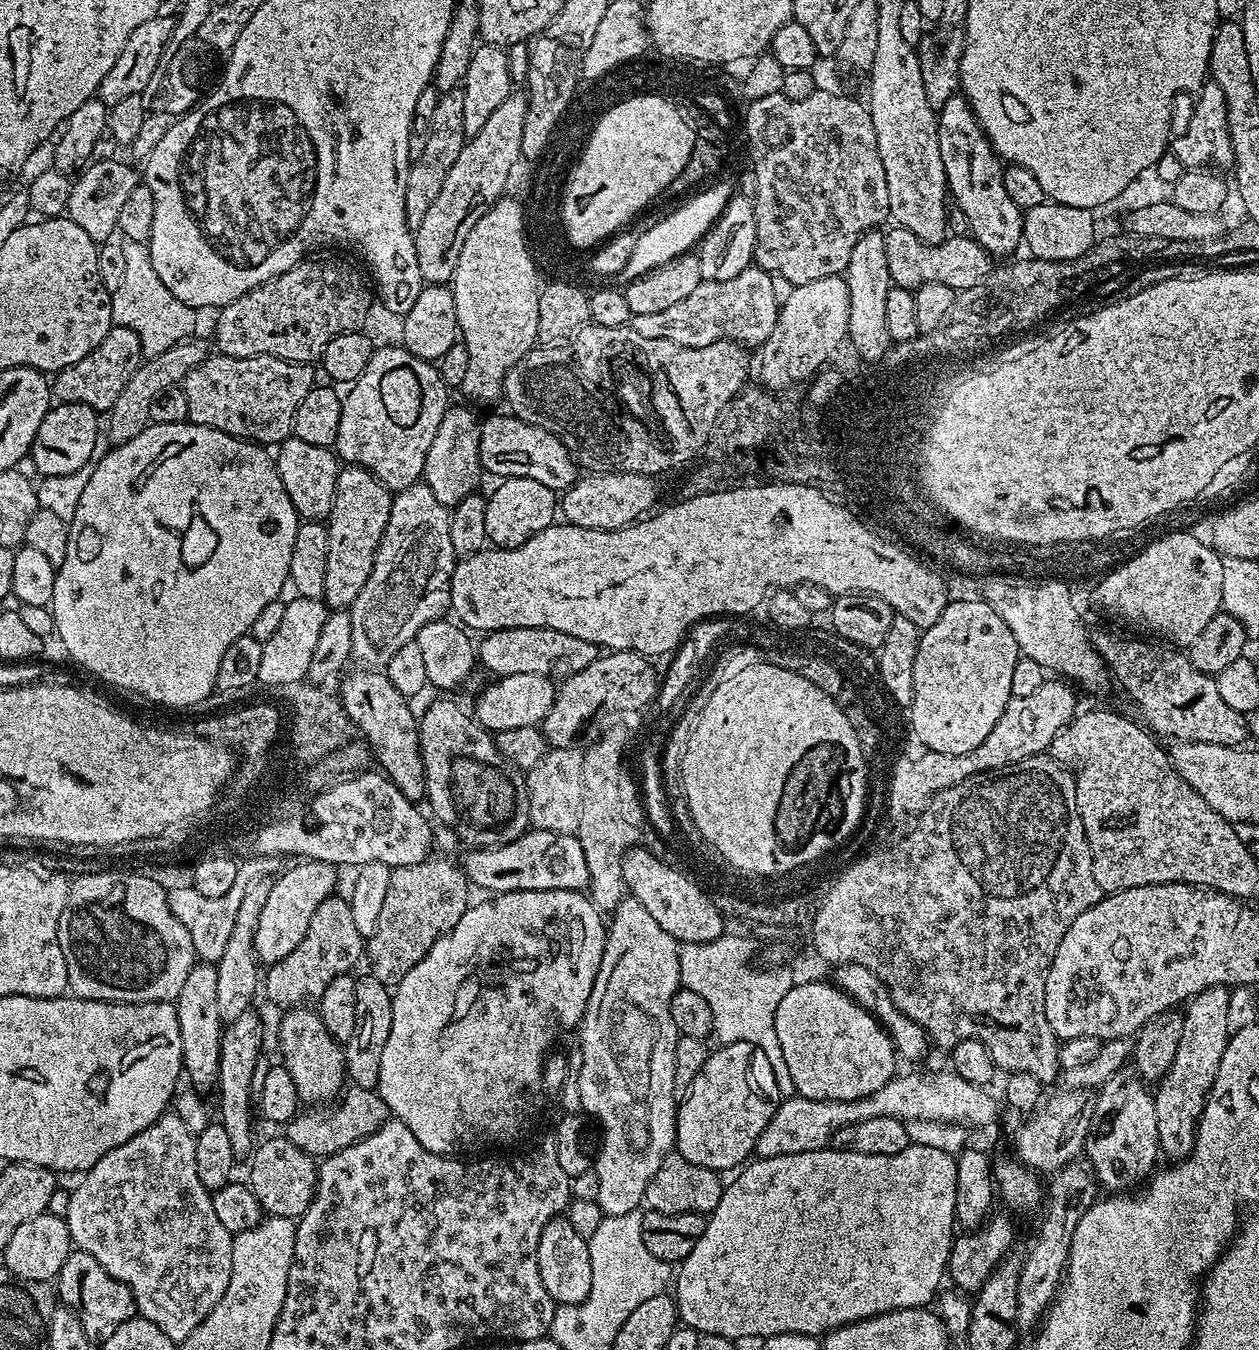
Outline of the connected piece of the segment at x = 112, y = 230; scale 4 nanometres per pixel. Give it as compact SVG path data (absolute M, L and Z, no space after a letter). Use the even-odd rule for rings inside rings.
M120 158L108 161L91 161L72 180L72 189L68 199L67 219L74 221L90 238L97 242L108 242L117 235L118 213L126 203L127 196L134 191L134 186L141 183L142 176ZM113 235L113 236L112 236Z

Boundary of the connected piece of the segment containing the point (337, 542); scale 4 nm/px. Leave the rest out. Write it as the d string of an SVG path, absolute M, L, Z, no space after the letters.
M376 500L368 504L368 512L344 512L343 503L337 502L326 521L327 554L322 599L329 609L347 610L354 598L362 594L362 586L373 569L377 546L380 545L386 522L389 521L387 507Z

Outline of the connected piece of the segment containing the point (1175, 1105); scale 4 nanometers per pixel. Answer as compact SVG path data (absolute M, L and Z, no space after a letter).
M1216 984L1213 988L1207 988L1193 996L1191 1000L1187 1001L1186 1007L1183 1009L1184 1021L1182 1022L1182 1038L1178 1038L1178 1050L1174 1053L1174 1062L1170 1062L1170 1068L1166 1070L1166 1074L1161 1078L1154 1088L1154 1099L1156 1101L1156 1113L1158 1114L1158 1142L1160 1143L1160 1151L1165 1157L1169 1156L1169 1161L1179 1162L1185 1160L1190 1153L1192 1147L1196 1145L1196 1128L1200 1125L1200 1115L1204 1109L1205 1102L1208 1101L1208 1092L1214 1086L1214 1078L1218 1074L1218 1066L1222 1062L1222 1054L1228 1045L1228 1038L1230 1035L1230 1025L1228 1023L1228 1009L1230 1001L1228 1001L1229 989L1223 984Z

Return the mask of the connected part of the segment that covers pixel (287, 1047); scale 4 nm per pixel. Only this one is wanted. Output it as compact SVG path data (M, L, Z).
M292 1006L280 1020L280 1052L284 1055L282 1067L290 1070L294 1078L294 1090L298 1092L300 1104L320 1106L323 1100L335 1101L346 1084L344 1049L326 1030L319 1011L312 1006Z

